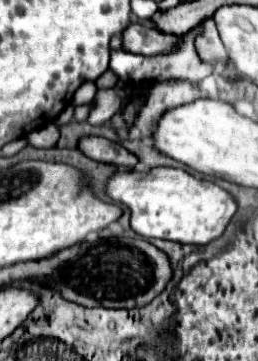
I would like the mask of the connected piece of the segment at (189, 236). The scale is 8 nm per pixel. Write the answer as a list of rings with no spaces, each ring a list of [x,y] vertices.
[[[155,167],[149,171],[131,171],[131,173],[115,173],[107,183],[107,193],[113,201],[125,203],[131,209],[131,229],[139,233],[145,239],[157,237],[157,239],[169,239],[177,243],[189,243],[189,245],[207,245],[209,241],[223,235],[225,227],[229,225],[231,217],[237,211],[235,197],[221,189],[219,185],[211,181],[197,179],[189,175],[183,169],[173,167]]]

